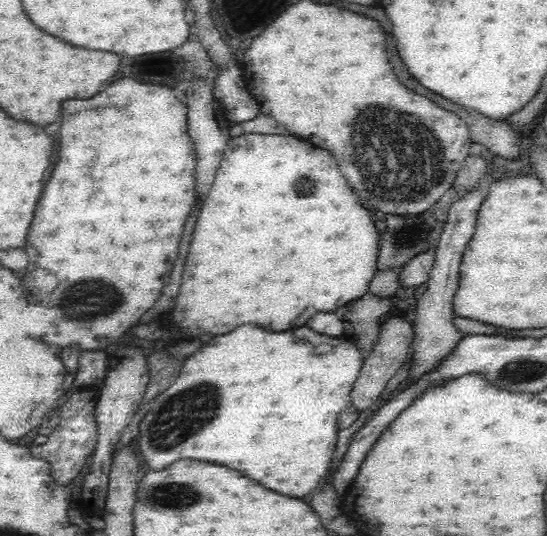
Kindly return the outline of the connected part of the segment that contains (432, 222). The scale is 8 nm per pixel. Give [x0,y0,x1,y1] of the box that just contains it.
[378,209,443,269]

